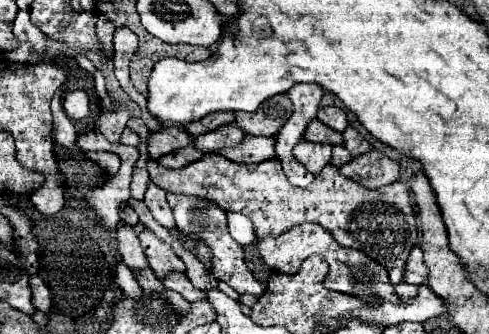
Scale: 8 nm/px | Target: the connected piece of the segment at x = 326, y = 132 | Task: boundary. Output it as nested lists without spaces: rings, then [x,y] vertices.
[[[314,118],[310,122],[306,134],[304,134],[304,140],[308,140],[308,142],[326,142],[326,144],[336,146],[336,144],[342,144],[342,134],[330,130],[326,124],[322,124]]]

